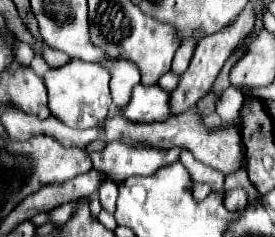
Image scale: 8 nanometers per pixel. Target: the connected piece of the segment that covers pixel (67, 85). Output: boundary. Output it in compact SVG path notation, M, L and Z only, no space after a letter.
M71 59L67 65L49 69L45 73L45 87L49 91L49 109L57 119L73 129L87 129L97 125L107 117L111 109L111 91L109 91L111 73L99 63L87 63L81 59Z

